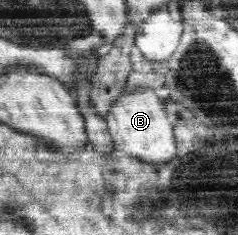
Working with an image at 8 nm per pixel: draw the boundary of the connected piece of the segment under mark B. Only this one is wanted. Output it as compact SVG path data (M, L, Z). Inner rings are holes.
M138 88L135 89L135 93L123 92L104 118L115 150L147 163L165 163L175 159L178 149L173 123L167 118L165 105L158 93L152 88Z

